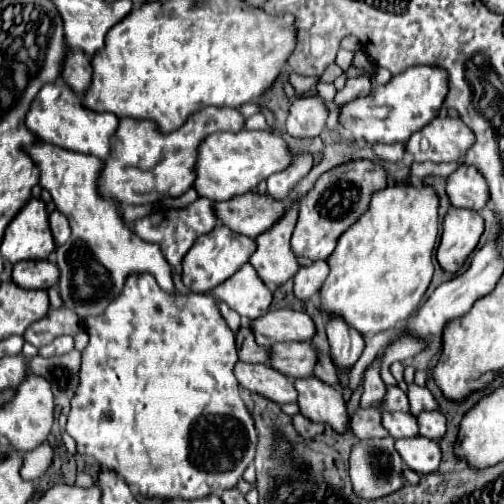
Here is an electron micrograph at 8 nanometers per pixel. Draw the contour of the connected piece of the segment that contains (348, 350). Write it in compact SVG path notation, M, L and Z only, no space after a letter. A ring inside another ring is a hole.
M330 318L326 324L326 332L330 342L330 358L336 370L350 370L364 350L362 334L354 332L354 328L350 328L342 318L340 322L338 318Z

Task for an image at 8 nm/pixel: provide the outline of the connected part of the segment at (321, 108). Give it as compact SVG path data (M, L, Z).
M318 96L298 98L290 106L290 116L286 122L286 132L296 138L320 136L326 128L328 106Z

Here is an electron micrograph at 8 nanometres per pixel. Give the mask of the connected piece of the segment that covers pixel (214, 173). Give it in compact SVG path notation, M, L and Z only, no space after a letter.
M240 130L240 132L216 132L206 136L198 146L198 158L194 164L194 184L192 188L198 196L210 198L212 202L222 202L254 190L260 180L270 174L286 170L292 156L286 150L286 142L280 134L268 130Z

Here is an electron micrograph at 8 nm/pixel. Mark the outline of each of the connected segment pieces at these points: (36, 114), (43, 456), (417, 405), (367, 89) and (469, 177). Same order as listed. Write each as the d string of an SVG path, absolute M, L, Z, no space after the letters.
M52 82L42 86L42 90L36 94L28 114L26 114L26 128L36 134L38 140L46 144L54 144L72 152L92 154L100 160L104 160L110 152L110 136L114 134L118 126L118 118L110 112L92 112L84 108L82 98L70 90L64 82Z
M42 442L42 446L36 446L34 450L24 454L24 464L22 464L22 478L38 482L50 468L54 460L54 448L50 446L50 442Z
M414 382L408 386L408 400L410 400L412 414L420 414L424 410L438 410L438 404L436 404L434 396L430 394L430 390L422 388Z
M350 78L342 90L336 92L334 104L342 106L344 102L352 102L354 98L366 96L372 92L372 80L370 78Z
M468 164L458 166L448 178L446 178L446 194L450 198L450 204L456 208L468 208L468 210L480 210L488 200L488 186L482 178L482 174Z

